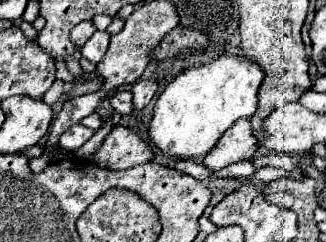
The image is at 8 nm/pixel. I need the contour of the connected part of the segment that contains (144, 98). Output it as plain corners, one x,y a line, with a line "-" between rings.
148,78
148,80
138,80
134,86
132,86
132,94
134,94
134,108
136,110
142,110
152,98
154,98
154,94
156,94
156,88
158,88
158,84
156,84
156,80
152,80
152,78

